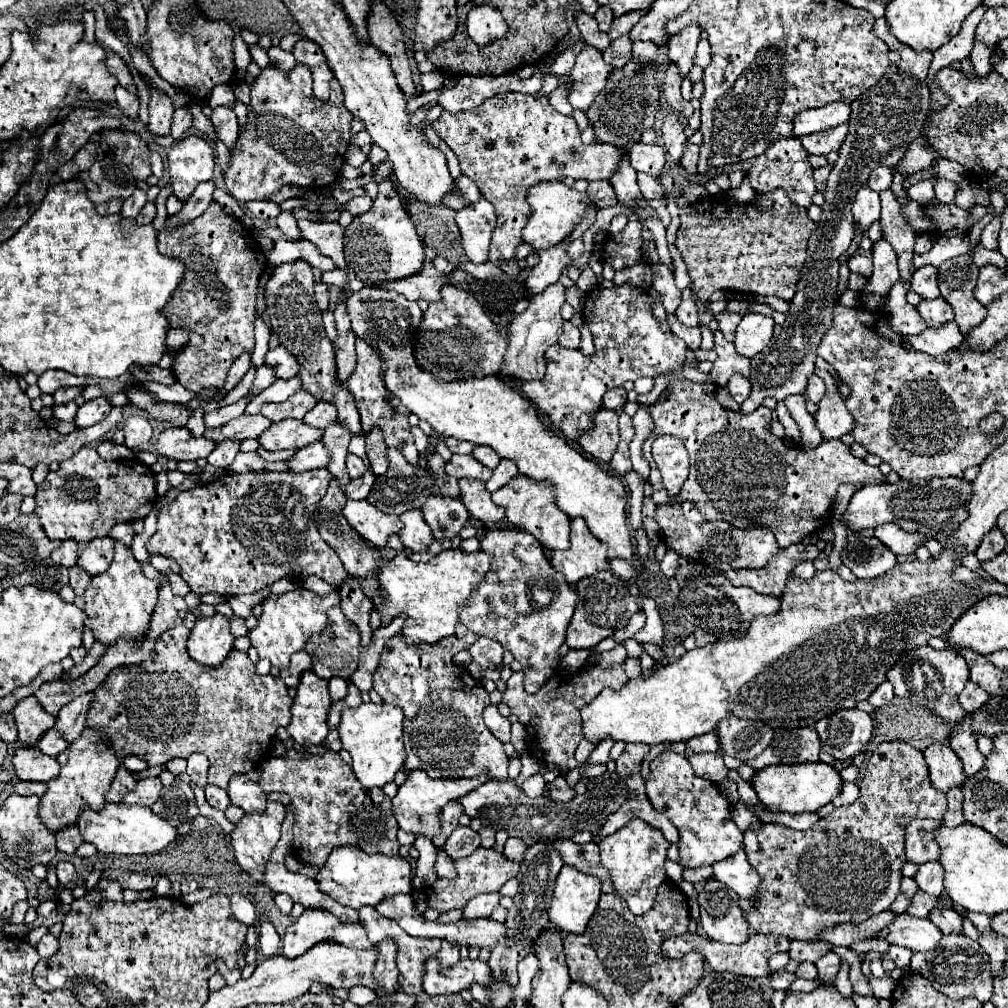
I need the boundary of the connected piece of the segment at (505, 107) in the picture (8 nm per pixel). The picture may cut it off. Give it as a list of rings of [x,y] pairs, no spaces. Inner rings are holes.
[[[499,92],[481,106],[463,112],[443,112],[433,122],[441,140],[457,154],[461,172],[469,176],[479,192],[495,206],[497,228],[491,238],[489,260],[499,266],[515,262],[515,250],[523,242],[521,232],[531,218],[527,188],[531,184],[561,180],[565,176],[609,180],[619,168],[625,152],[611,144],[583,144],[573,116],[563,116],[549,106],[547,98],[533,98],[519,92]]]

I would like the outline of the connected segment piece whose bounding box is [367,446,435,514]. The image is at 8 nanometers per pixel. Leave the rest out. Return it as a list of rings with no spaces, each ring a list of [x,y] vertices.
[[[393,446],[387,448],[387,456],[389,456],[389,470],[385,472],[385,476],[379,476],[375,480],[375,486],[371,488],[371,496],[367,496],[367,500],[387,514],[403,514],[407,510],[421,508],[427,502],[427,498],[435,494],[435,476],[427,468],[409,464],[403,458],[403,454],[399,454],[399,450],[395,450]]]

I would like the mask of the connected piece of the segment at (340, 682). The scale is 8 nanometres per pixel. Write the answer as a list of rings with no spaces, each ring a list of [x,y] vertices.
[[[331,678],[329,680],[329,694],[331,694],[333,700],[345,698],[345,694],[347,694],[347,680],[343,680],[343,678]]]

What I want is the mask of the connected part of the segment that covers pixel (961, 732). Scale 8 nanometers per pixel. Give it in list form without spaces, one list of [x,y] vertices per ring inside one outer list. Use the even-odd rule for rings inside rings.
[[[967,714],[965,718],[961,718],[955,726],[955,730],[951,732],[951,738],[949,738],[949,746],[951,750],[961,758],[963,766],[965,766],[965,774],[971,776],[975,774],[977,770],[981,770],[983,766],[983,754],[979,752],[977,748],[977,742],[975,742],[975,736],[971,732],[971,714]]]

